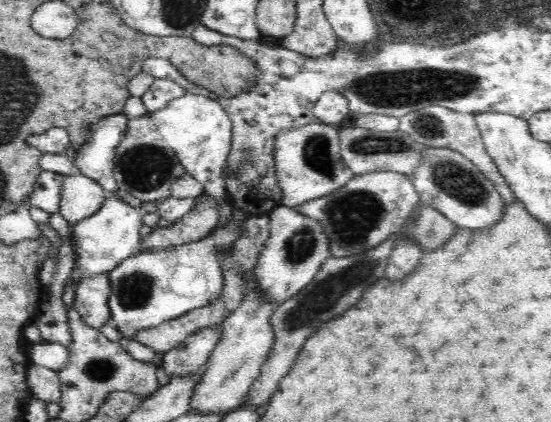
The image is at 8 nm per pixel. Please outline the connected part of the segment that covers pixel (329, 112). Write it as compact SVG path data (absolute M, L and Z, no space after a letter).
M340 90L325 91L315 103L314 120L328 124L344 124L351 119L348 98Z

